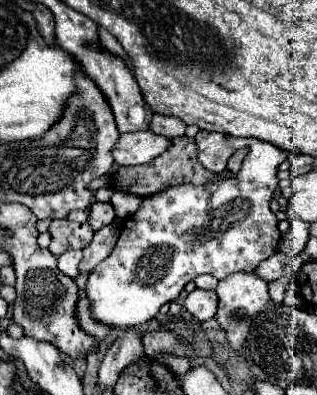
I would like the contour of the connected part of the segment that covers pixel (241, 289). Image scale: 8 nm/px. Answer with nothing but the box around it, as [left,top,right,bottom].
[216,273,284,351]

